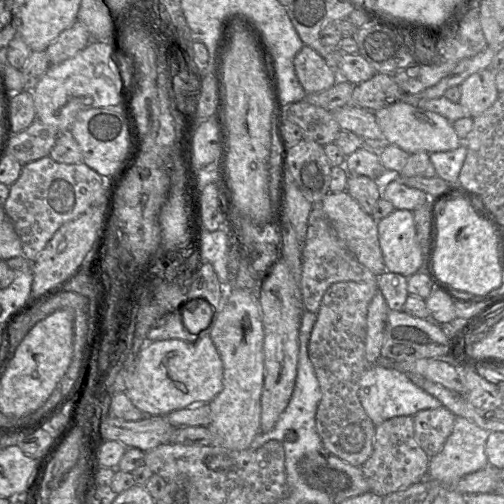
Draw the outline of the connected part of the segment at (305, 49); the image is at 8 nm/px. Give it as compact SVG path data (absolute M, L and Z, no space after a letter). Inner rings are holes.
M304 45L294 58L297 78L307 94L321 92L338 82L338 72L334 72L325 59L313 48Z

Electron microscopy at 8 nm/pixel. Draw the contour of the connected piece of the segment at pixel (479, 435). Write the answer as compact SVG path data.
M457 416L452 432L443 448L430 458L427 477L446 487L451 487L465 475L479 471L489 465L485 452L488 433L470 420Z

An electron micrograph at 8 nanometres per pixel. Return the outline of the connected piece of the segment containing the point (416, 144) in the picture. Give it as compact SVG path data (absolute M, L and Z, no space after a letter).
M403 98L392 105L381 108L375 111L375 116L383 133L384 142L396 145L409 154L451 151L463 143L451 121L441 114L417 106L411 99Z

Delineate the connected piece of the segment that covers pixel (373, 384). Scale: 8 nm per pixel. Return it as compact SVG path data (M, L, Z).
M380 357L374 365L370 365L364 370L359 380L358 397L360 403L375 426L395 416L414 416L420 410L443 406L437 398L416 386L406 373L392 368L393 363L395 361Z

